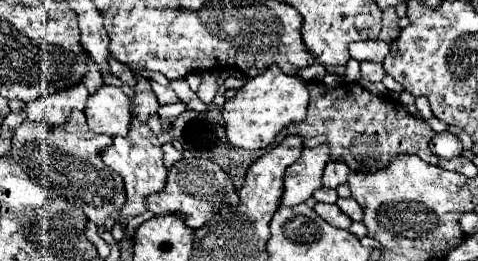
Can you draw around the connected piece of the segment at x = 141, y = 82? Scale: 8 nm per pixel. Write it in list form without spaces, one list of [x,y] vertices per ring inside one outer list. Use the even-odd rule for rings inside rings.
[[[138,75],[136,79],[138,79],[138,85],[134,87],[136,97],[132,101],[132,105],[134,105],[132,111],[134,111],[136,119],[140,119],[142,123],[148,123],[148,119],[158,113],[160,105],[158,105],[158,99],[156,99],[156,95],[154,95],[148,79],[142,77],[142,75]]]

